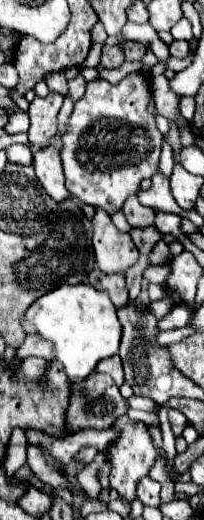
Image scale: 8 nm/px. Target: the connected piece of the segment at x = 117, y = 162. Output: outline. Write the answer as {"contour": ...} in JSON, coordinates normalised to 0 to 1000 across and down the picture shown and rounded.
{"contour":[[[652,138],[583,162],[534,162],[505,150],[466,150],[426,162],[417,185],[368,200],[299,262],[299,308],[328,338],[328,365],[397,388],[505,400],[525,412],[564,412],[632,377],[681,369],[691,346],[740,342],[770,331],[789,281],[799,258],[760,238],[760,196],[730,165],[730,142]]]}

